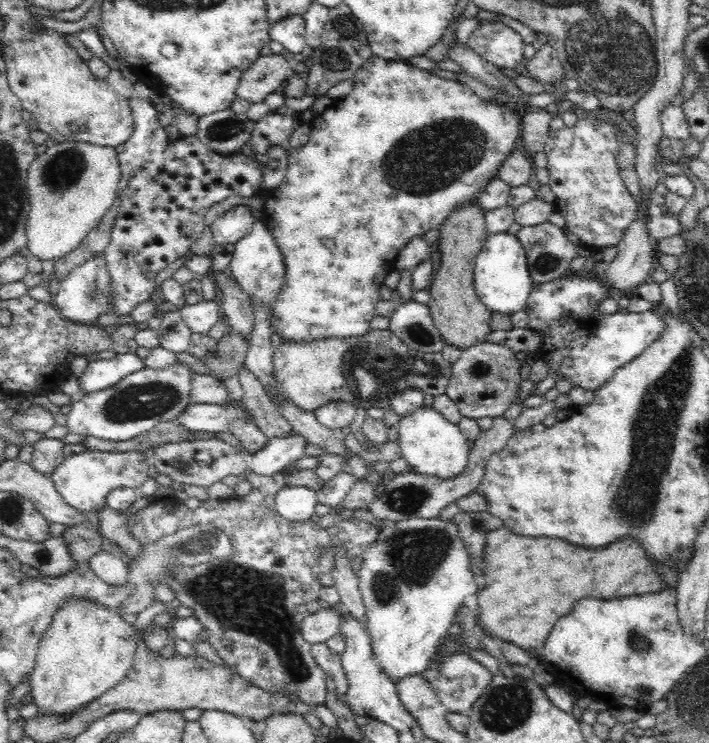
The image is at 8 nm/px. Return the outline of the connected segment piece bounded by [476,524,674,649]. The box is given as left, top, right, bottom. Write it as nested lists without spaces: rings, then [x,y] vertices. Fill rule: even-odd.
[[[504,524],[490,528],[486,537],[484,554],[486,569],[483,579],[486,582],[486,588],[479,590],[476,594],[479,612],[481,612],[477,623],[495,638],[501,638],[523,649],[541,648],[552,626],[558,622],[560,616],[566,616],[574,608],[576,600],[580,598],[610,600],[610,598],[622,598],[632,594],[658,592],[666,586],[659,570],[664,567],[670,567],[670,569],[674,567],[674,564],[667,564],[667,562],[650,562],[644,548],[638,542],[634,542],[634,538],[628,538],[628,540],[620,538],[604,548],[592,550],[592,548],[580,548],[580,546],[548,536],[546,538],[516,536],[516,533]]]

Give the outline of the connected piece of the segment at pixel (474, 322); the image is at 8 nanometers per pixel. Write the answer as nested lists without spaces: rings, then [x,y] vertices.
[[[476,202],[458,208],[441,224],[438,246],[440,244],[440,269],[428,291],[430,300],[427,302],[433,316],[433,323],[439,330],[443,341],[461,352],[484,343],[493,331],[489,320],[493,312],[480,302],[474,287],[475,259],[487,240],[485,212]]]

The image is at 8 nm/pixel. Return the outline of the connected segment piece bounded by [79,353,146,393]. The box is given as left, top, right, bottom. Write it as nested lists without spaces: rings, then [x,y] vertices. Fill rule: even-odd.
[[[136,353],[120,354],[113,360],[94,359],[89,361],[86,370],[79,378],[80,386],[87,393],[110,388],[121,378],[139,371],[142,367],[146,367],[145,361]]]

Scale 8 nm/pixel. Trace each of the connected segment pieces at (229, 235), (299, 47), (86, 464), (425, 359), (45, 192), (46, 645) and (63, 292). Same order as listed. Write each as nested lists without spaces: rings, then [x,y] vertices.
[[[236,205],[228,210],[226,217],[216,220],[212,224],[211,232],[217,245],[238,243],[250,233],[256,222],[252,210],[245,205]]]
[[[303,15],[284,16],[270,27],[272,40],[280,42],[290,52],[302,52],[306,46]]]
[[[86,451],[65,457],[62,464],[52,470],[49,476],[56,491],[72,508],[88,512],[104,503],[108,494],[116,488],[126,487],[138,490],[148,480],[148,461],[142,452],[100,452]]]
[[[368,328],[366,335],[346,339],[329,337],[310,343],[284,341],[276,348],[273,363],[279,394],[306,412],[312,412],[318,406],[332,400],[345,400],[355,404],[357,408],[388,409],[392,398],[404,392],[406,388],[419,388],[424,394],[430,396],[444,394],[451,376],[451,364],[444,360],[442,355],[412,351],[390,329]]]
[[[80,141],[47,147],[27,172],[32,204],[26,226],[28,251],[40,260],[55,261],[75,250],[114,205],[120,179],[121,164],[115,148]]]
[[[66,598],[52,614],[52,622],[40,638],[35,663],[28,676],[32,689],[28,700],[38,704],[40,715],[72,715],[76,710],[86,707],[126,679],[133,665],[137,636],[137,630],[122,619],[118,610],[106,608],[89,598]]]
[[[100,255],[94,259],[87,260],[82,266],[74,268],[67,278],[61,282],[60,289],[54,295],[53,300],[62,318],[72,322],[94,323],[96,316],[110,312],[110,278],[106,269],[104,258]]]

